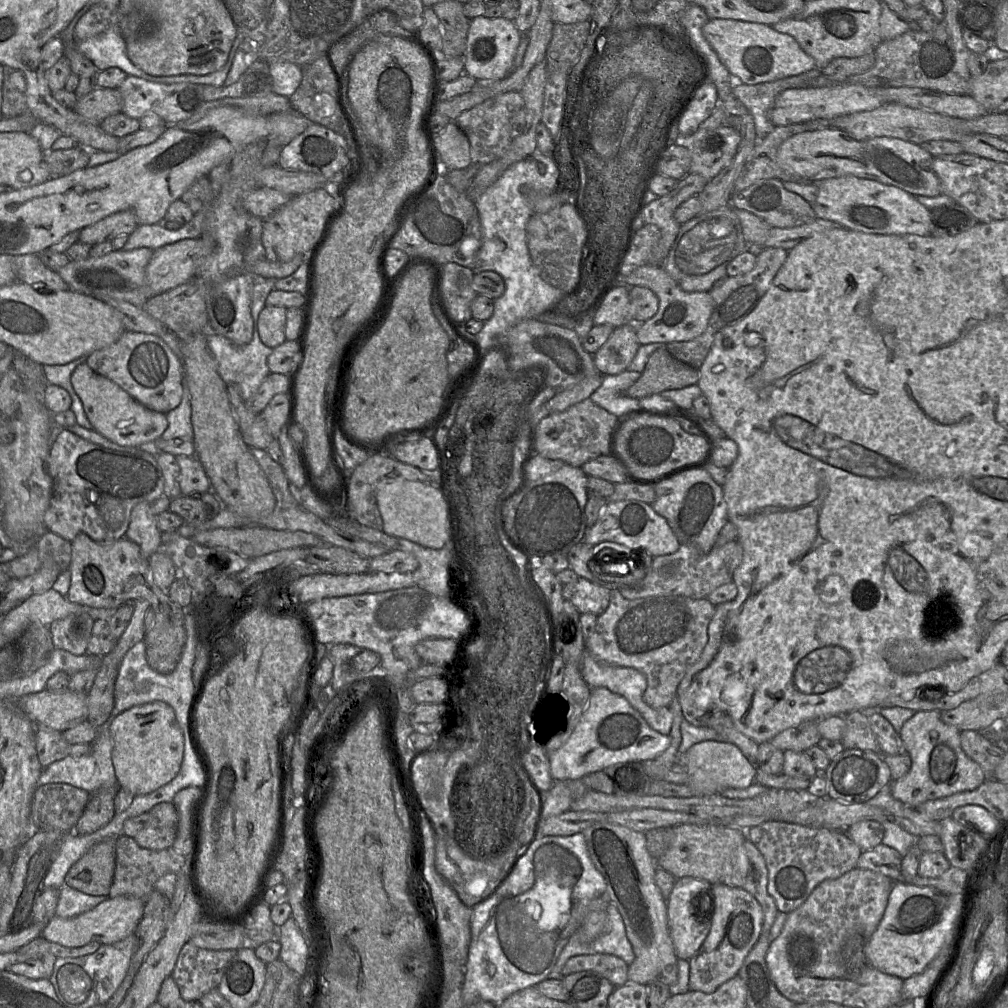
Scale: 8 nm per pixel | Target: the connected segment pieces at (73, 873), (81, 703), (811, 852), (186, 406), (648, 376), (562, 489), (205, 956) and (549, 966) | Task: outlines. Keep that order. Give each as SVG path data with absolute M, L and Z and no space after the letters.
M110 838L92 846L71 866L64 884L90 896L109 896L115 872L116 840Z
M47 689L14 700L35 724L63 732L87 719L87 695L66 691L54 693Z
M767 820L747 829L746 835L765 859L768 870L768 893L774 899L778 912L787 914L797 909L821 882L838 878L856 868L862 853L860 847L845 831L820 826L803 826L778 820Z
M183 377L183 395L181 403L173 410L166 413L168 427L162 433L163 441L170 441L180 438L186 441L193 441L193 428L191 423L191 395Z
M666 348L655 350L640 378L622 396L644 398L666 390L682 389L697 384L699 371L675 358Z
M534 453L522 478L521 491L503 509L505 530L530 561L541 561L545 556L567 556L573 546L584 540L588 529L585 514L588 476L581 467Z
M190 941L186 942L171 975L181 997L195 1002L210 991L217 990L224 969L236 951L202 949Z
M582 833L535 837L497 889L473 908L471 943L462 987L464 1003L469 1007L478 1001L499 1004L512 994L536 986L547 978L562 979L566 961L578 955L612 954L630 965L635 954L627 938L623 919L613 903L610 902L607 907L604 932L593 941L582 940L579 927L590 911L591 903L602 896L607 896L606 880L591 861Z

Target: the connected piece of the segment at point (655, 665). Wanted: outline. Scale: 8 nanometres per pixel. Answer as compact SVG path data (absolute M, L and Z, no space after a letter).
M617 589L610 590L610 603L604 613L598 616L597 625L594 633L586 639L586 650L599 662L608 665L630 667L643 673L647 680L647 687L643 694L643 700L646 704L653 708L669 707L670 703L676 696L677 688L683 679L688 668L693 665L701 656L708 640L708 626L715 613L716 606L713 605L707 598L693 599L684 596L655 596L647 598L639 598L628 600L624 598Z

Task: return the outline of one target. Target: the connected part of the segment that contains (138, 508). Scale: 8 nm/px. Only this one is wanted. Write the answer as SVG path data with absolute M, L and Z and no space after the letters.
M142 501L133 507L125 536L140 547L146 559L157 552L161 544L157 516L151 512L151 506L152 502Z

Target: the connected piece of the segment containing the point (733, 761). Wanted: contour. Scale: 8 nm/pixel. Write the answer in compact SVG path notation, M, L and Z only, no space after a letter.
M703 741L690 747L682 756L679 755L678 762L683 764L687 770L689 780L692 782L692 790L698 787L698 795L720 794L726 788L746 788L755 779L756 766L751 763L732 743L724 741Z

